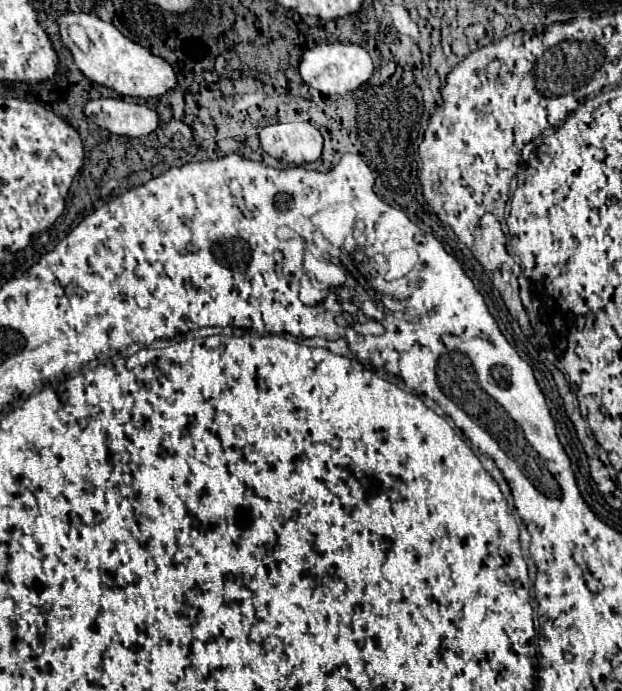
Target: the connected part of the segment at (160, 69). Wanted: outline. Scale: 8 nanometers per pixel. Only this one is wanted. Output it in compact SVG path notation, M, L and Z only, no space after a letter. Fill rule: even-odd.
M66 11L58 19L58 27L60 27L60 41L70 51L76 67L90 81L100 83L104 87L110 87L122 95L144 97L144 99L164 95L166 91L176 87L176 75L164 59L150 55L150 51L146 51L138 43L124 37L114 25L104 23L100 17L90 15L90 13ZM76 31L80 31L80 33L76 33ZM80 35L84 35L80 39L82 43L78 41Z

